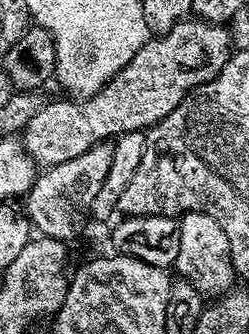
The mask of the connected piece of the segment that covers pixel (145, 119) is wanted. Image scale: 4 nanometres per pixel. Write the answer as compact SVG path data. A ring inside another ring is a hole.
M199 20L179 22L177 26L170 28L168 34L153 37L145 42L134 56L134 60L130 60L126 68L119 70L91 98L81 102L76 100L68 100L72 102L45 101L44 106L38 108L38 112L34 112L34 116L30 116L30 120L24 126L22 131L24 151L32 157L33 162L47 168L81 156L92 146L115 139L126 132L147 131L166 116L170 116L170 112L178 108L178 104L189 92L197 90L203 82L214 80L214 76L222 72L222 68L228 63L232 53L232 38L223 25Z

